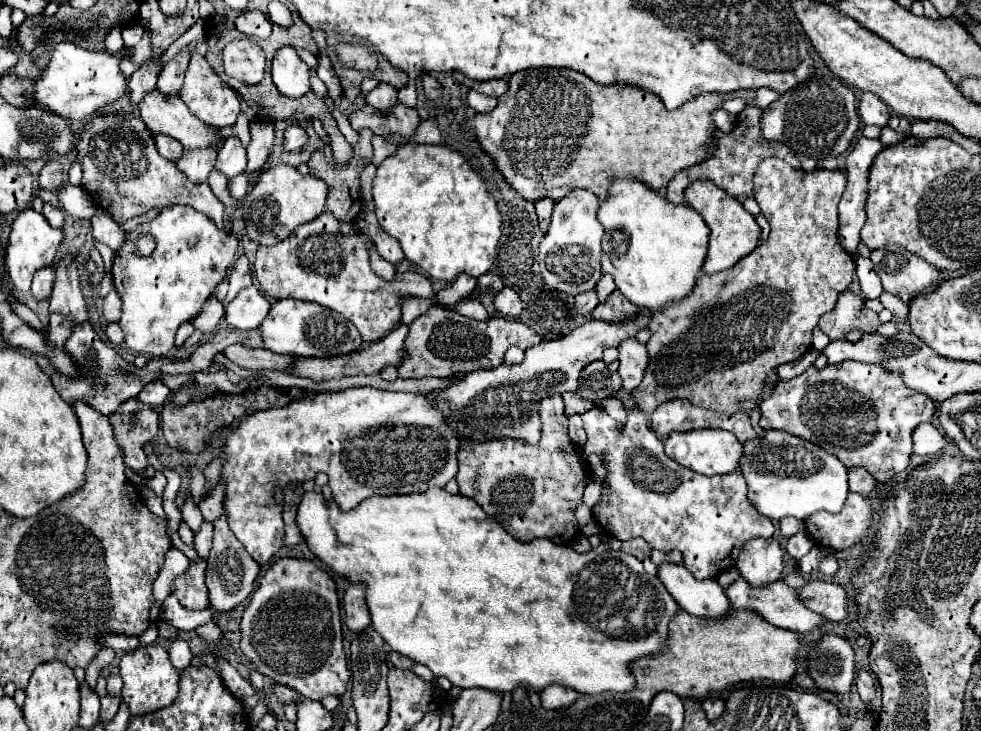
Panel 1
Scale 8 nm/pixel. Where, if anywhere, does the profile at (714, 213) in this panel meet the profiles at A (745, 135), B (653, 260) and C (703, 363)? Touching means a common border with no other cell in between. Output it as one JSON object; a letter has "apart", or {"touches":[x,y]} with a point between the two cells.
{"A":{"touches":[710,184]},"B":{"touches":[708,231]},"C":{"touches":[733,264]}}

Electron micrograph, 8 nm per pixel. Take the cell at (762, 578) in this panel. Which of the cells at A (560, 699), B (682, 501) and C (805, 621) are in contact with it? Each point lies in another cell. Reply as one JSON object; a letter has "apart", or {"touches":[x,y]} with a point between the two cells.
{"A":"apart","B":{"touches":[745,544]},"C":{"touches":[757,586]}}

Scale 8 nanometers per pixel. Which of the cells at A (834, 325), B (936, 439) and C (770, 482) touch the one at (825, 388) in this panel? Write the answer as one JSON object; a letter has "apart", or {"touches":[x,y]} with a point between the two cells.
{"A":"apart","B":{"touches":[915,430]},"C":{"touches":[811,443]}}

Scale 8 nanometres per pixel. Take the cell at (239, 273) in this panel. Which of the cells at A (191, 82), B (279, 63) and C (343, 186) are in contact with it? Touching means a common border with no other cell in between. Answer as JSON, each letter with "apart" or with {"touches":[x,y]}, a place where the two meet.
{"A":"apart","B":"apart","C":"apart"}

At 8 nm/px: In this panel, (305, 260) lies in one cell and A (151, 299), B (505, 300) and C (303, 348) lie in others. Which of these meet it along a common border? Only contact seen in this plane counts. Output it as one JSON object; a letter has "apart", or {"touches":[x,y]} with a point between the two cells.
{"A":"apart","B":"apart","C":{"touches":[329,309]}}

